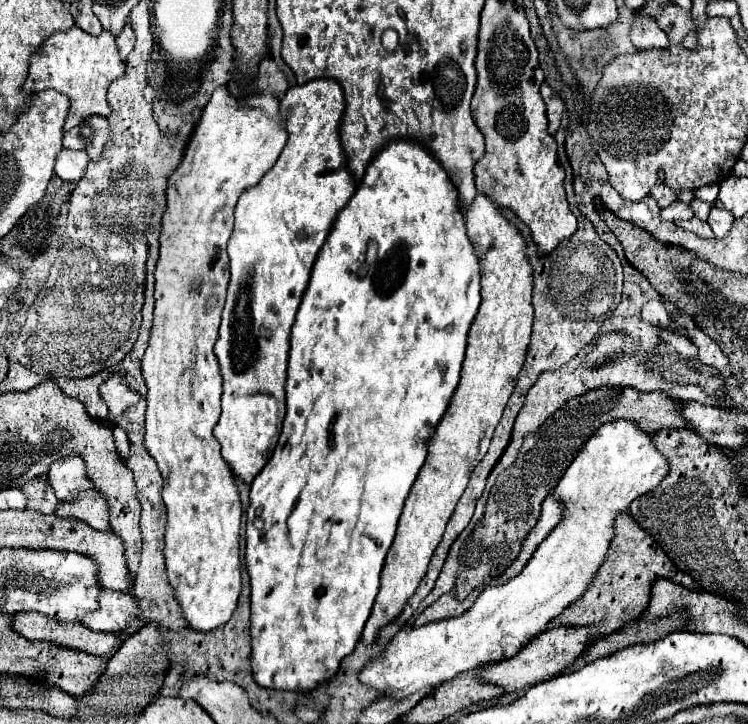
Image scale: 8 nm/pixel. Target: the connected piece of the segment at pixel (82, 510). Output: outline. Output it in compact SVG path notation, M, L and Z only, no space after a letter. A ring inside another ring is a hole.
M97 490L81 492L79 498L73 502L59 502L55 512L59 512L59 516L75 516L75 518L87 522L95 530L111 532L107 498L103 494L99 494Z

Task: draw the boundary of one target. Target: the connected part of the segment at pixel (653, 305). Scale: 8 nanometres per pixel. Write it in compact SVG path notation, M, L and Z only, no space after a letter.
M651 300L651 302L643 304L643 306L641 306L641 320L649 322L649 324L655 324L655 326L659 326L659 328L663 328L663 330L669 330L669 332L677 332L677 334L681 334L681 336L687 336L687 334L683 332L683 328L671 320L671 316L667 314L663 302Z

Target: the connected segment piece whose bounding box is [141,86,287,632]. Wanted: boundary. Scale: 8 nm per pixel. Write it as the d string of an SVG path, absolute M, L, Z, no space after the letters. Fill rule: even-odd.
M219 86L213 90L211 100L207 102L207 106L203 108L203 116L187 144L185 156L179 162L179 166L175 168L175 172L169 176L169 186L167 186L167 210L163 214L163 230L161 230L161 256L157 262L157 270L155 270L155 318L153 318L153 328L151 328L151 340L149 340L149 348L145 350L145 356L141 360L141 370L143 370L143 378L145 384L149 388L147 392L147 414L145 414L145 448L149 450L149 454L155 458L161 476L163 476L163 500L167 506L167 530L165 530L165 560L167 560L167 574L169 574L169 582L175 588L175 596L183 608L183 614L189 622L191 628L201 630L201 632L209 632L215 630L219 624L225 624L233 610L237 608L237 598L241 592L241 562L239 562L239 524L241 524L241 500L239 500L239 490L235 484L235 476L229 468L229 464L223 460L221 456L221 446L217 442L217 438L213 436L213 426L219 420L221 414L221 370L219 370L219 362L217 356L213 354L213 344L217 340L217 330L219 330L219 322L221 322L221 310L225 304L225 292L227 292L227 284L229 284L229 256L227 256L227 240L233 232L233 210L235 204L241 196L243 190L247 190L251 184L259 184L259 180L263 178L263 174L275 164L275 160L279 158L281 148L287 142L287 130L283 126L283 116L279 110L279 98L275 98L269 92L259 92L259 94L251 94L247 98L233 98L227 90L227 86Z

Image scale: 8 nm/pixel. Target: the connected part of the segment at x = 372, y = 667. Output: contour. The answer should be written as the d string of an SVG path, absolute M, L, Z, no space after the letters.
M615 420L603 424L595 436L589 438L589 442L581 448L577 458L569 464L565 470L563 478L557 482L553 496L561 502L563 506L563 518L551 530L551 536L547 536L525 568L509 578L503 584L489 584L481 594L477 596L475 604L463 612L457 618L447 618L439 622L431 622L421 628L411 628L411 630L401 630L389 644L387 648L377 654L361 672L359 680L383 696L389 696L393 700L401 700L421 688L437 688L439 684L451 680L453 676L473 670L483 664L499 662L513 658L521 648L525 648L529 642L533 642L537 636L541 636L547 628L547 624L559 616L569 604L579 600L583 592L589 588L595 572L605 560L605 554L609 550L609 542L613 538L613 532L607 532L607 526L611 528L615 522L615 516L621 512L627 512L629 504L655 488L669 472L669 462L667 458L657 452L657 448L651 444L651 436L635 426L635 422L629 420Z

